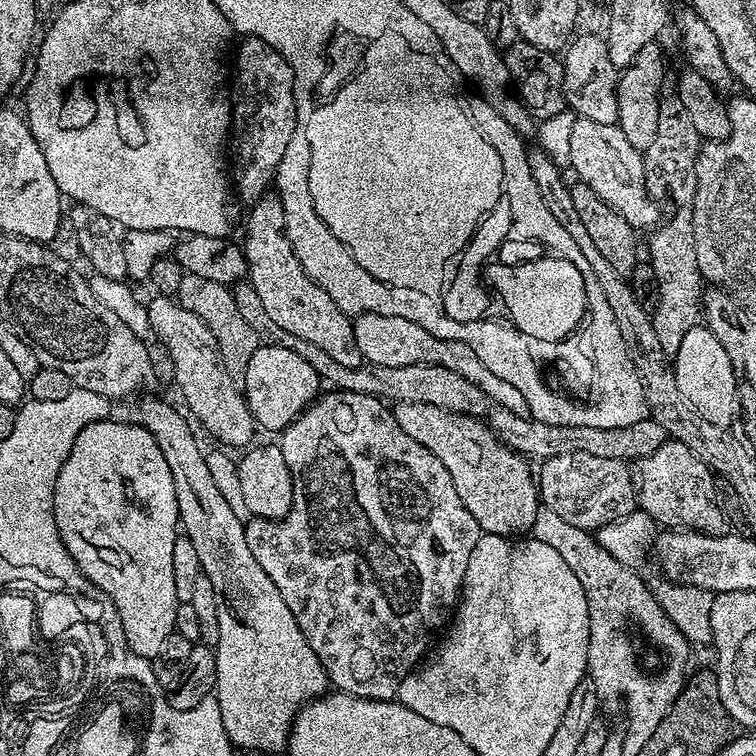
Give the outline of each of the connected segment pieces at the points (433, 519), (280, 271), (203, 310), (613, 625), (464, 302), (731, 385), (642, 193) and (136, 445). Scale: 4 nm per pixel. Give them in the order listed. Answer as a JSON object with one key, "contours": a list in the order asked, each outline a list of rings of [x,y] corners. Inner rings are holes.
{"contours":[[[[343,390],[326,392],[317,395],[296,420],[290,422],[290,426],[286,426],[284,431],[279,433],[278,445],[282,457],[286,460],[290,478],[293,480],[293,504],[289,512],[279,520],[249,519],[244,526],[246,546],[250,546],[250,554],[254,554],[258,566],[266,570],[270,582],[278,586],[282,602],[290,606],[294,622],[298,622],[306,642],[310,642],[310,650],[318,654],[318,662],[322,662],[326,670],[329,685],[335,691],[349,692],[351,696],[358,698],[396,700],[396,691],[402,678],[406,678],[406,674],[410,674],[412,669],[425,659],[433,643],[432,635],[449,623],[460,599],[466,562],[470,562],[470,554],[474,554],[474,546],[479,542],[482,531],[478,522],[474,520],[474,514],[470,514],[470,510],[462,506],[462,498],[458,498],[458,490],[454,490],[450,470],[446,470],[446,466],[442,466],[442,462],[438,462],[438,458],[434,458],[434,454],[426,450],[426,446],[414,442],[414,438],[410,438],[410,434],[406,434],[406,430],[398,426],[395,411],[385,401],[370,394],[357,392]]],[[[266,194],[257,204],[247,209],[248,225],[244,228],[242,247],[248,263],[247,283],[258,290],[258,299],[274,326],[282,326],[286,334],[311,342],[325,354],[330,354],[342,366],[356,368],[362,363],[358,346],[354,342],[353,317],[347,316],[322,286],[318,286],[302,270],[302,262],[294,254],[288,236],[284,233],[282,202],[275,194]]],[[[186,274],[182,278],[178,302],[186,310],[198,314],[198,318],[202,318],[202,322],[210,330],[210,334],[214,334],[216,348],[220,351],[222,358],[223,372],[233,382],[243,381],[246,366],[250,362],[254,350],[260,348],[262,337],[250,326],[250,322],[246,322],[246,318],[242,318],[242,313],[238,310],[238,302],[234,302],[232,297],[231,287]]],[[[541,507],[538,518],[530,531],[531,539],[551,546],[556,553],[566,558],[566,566],[577,575],[586,597],[587,614],[589,615],[590,642],[587,643],[587,677],[592,689],[598,694],[601,707],[614,710],[621,706],[628,717],[636,706],[632,706],[634,692],[642,684],[640,668],[630,662],[631,640],[622,632],[622,618],[633,618],[637,626],[647,638],[647,643],[654,647],[660,640],[668,640],[674,664],[689,667],[691,663],[691,642],[667,616],[656,598],[653,587],[645,580],[636,576],[637,569],[616,559],[608,550],[601,546],[595,535],[582,527],[571,526],[570,522],[558,518],[552,510]]],[[[500,196],[498,202],[492,207],[491,211],[483,217],[476,225],[475,233],[472,235],[471,242],[467,244],[455,263],[452,275],[453,278],[447,281],[443,289],[440,301],[446,314],[456,322],[470,322],[483,319],[489,312],[491,295],[484,287],[482,281],[482,269],[486,266],[486,257],[503,239],[509,231],[512,222],[512,211],[508,197]]],[[[697,326],[686,330],[686,338],[682,338],[682,346],[678,346],[674,357],[674,371],[678,390],[694,405],[694,410],[702,414],[702,418],[714,422],[714,426],[731,429],[732,419],[738,416],[738,397],[736,394],[736,375],[734,366],[730,366],[730,357],[726,354],[722,342],[714,338],[707,326]]],[[[578,118],[570,133],[570,158],[567,163],[576,171],[575,179],[590,186],[598,194],[598,198],[614,206],[614,210],[618,210],[618,214],[622,214],[622,218],[626,218],[632,228],[648,230],[657,223],[658,204],[648,194],[641,149],[630,146],[619,124],[590,122],[590,118]]],[[[109,418],[86,426],[78,434],[66,462],[62,462],[62,470],[56,479],[56,485],[54,486],[54,518],[58,526],[60,540],[66,546],[70,558],[74,558],[78,570],[82,570],[82,574],[114,602],[118,618],[122,618],[122,630],[126,634],[128,650],[133,651],[137,656],[149,658],[158,654],[158,650],[162,647],[162,641],[165,638],[170,638],[170,634],[176,631],[174,614],[178,601],[174,590],[174,542],[178,535],[180,522],[178,498],[174,498],[174,478],[170,478],[170,466],[166,466],[166,458],[162,458],[162,450],[158,450],[158,442],[154,442],[152,435],[138,422],[123,424],[120,420]]]]}

